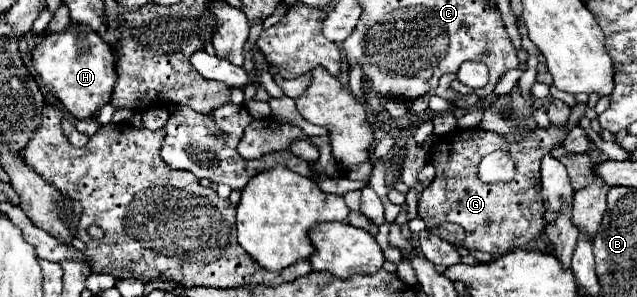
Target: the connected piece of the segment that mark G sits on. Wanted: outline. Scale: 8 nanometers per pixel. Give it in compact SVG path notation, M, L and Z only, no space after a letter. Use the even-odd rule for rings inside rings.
M571 114L565 126L549 126L537 128L527 138L515 138L509 142L503 134L485 132L481 128L473 130L455 130L453 134L441 136L429 158L437 168L437 174L429 188L423 190L419 202L421 218L431 226L441 222L455 222L465 228L465 248L489 252L493 256L509 254L517 248L525 248L531 240L545 234L545 206L539 198L539 162L549 150L563 142L569 130L579 124L583 116ZM493 150L509 150L515 156L515 180L511 182L495 182L483 184L477 178L477 164L487 152Z

